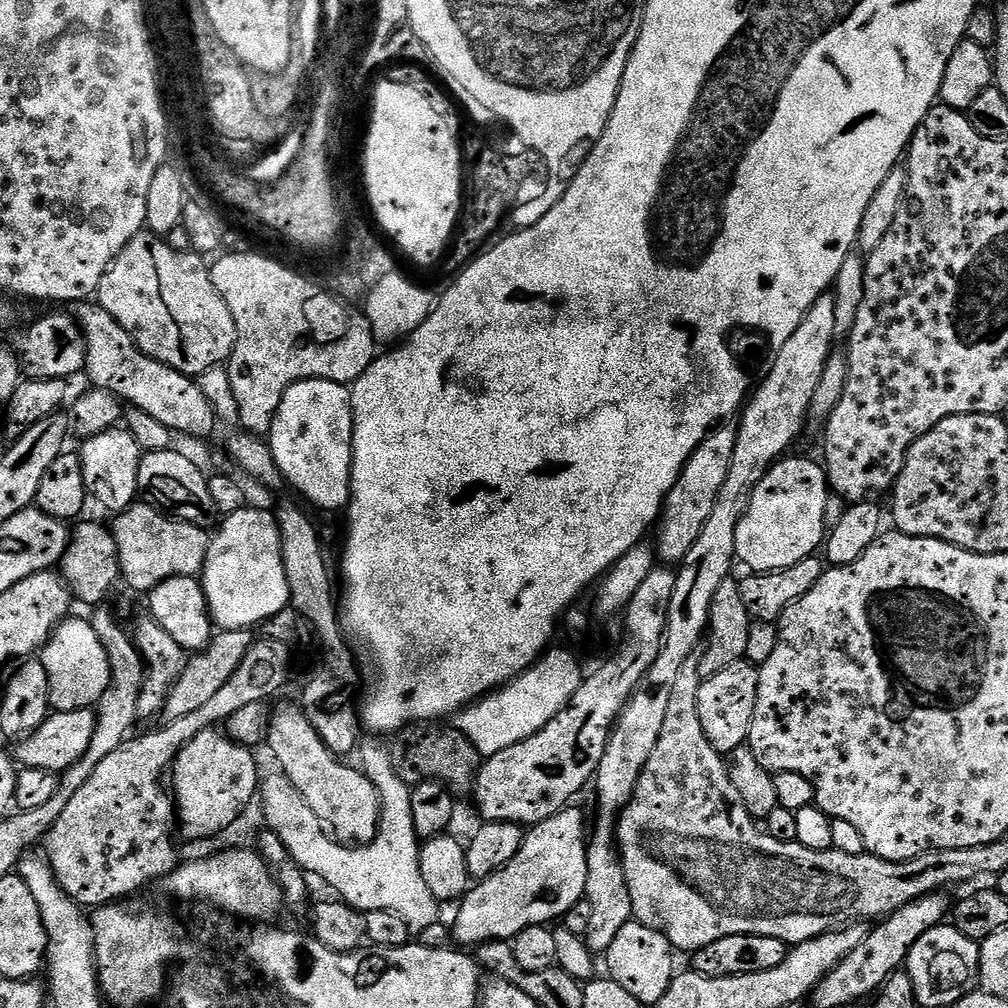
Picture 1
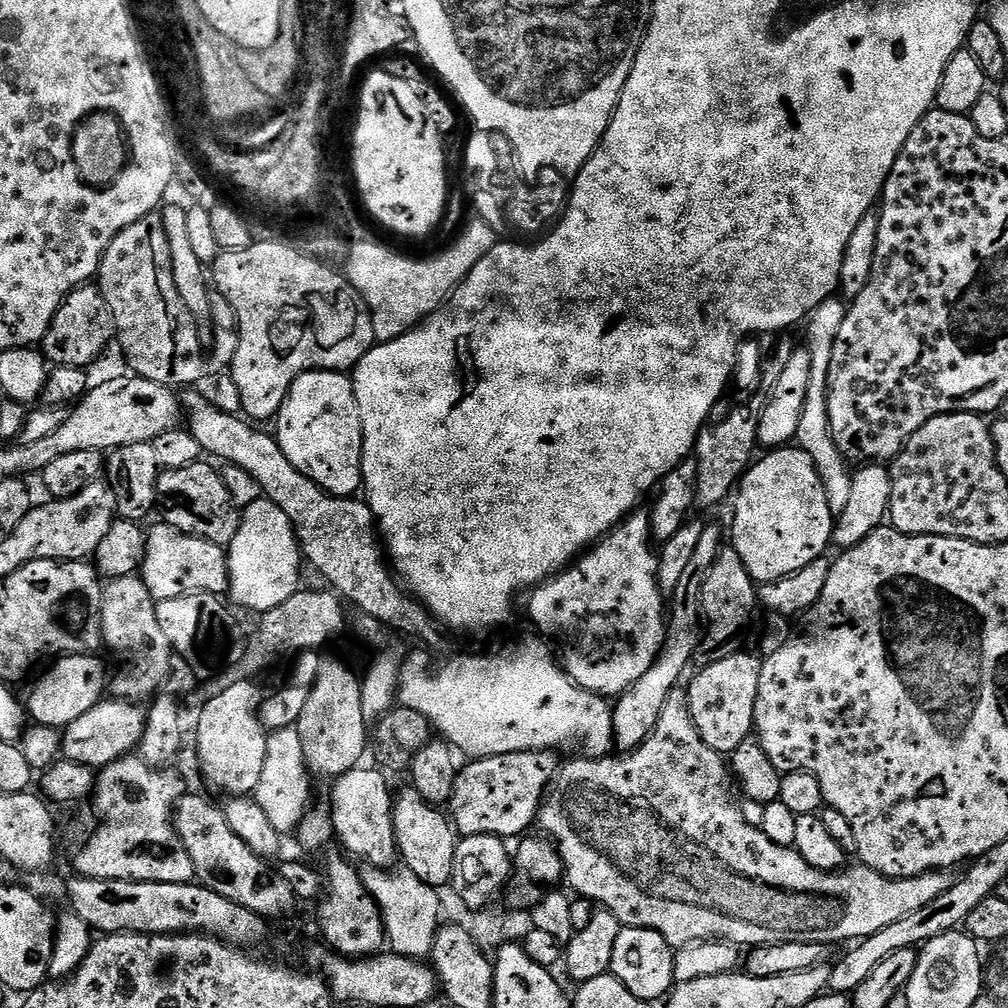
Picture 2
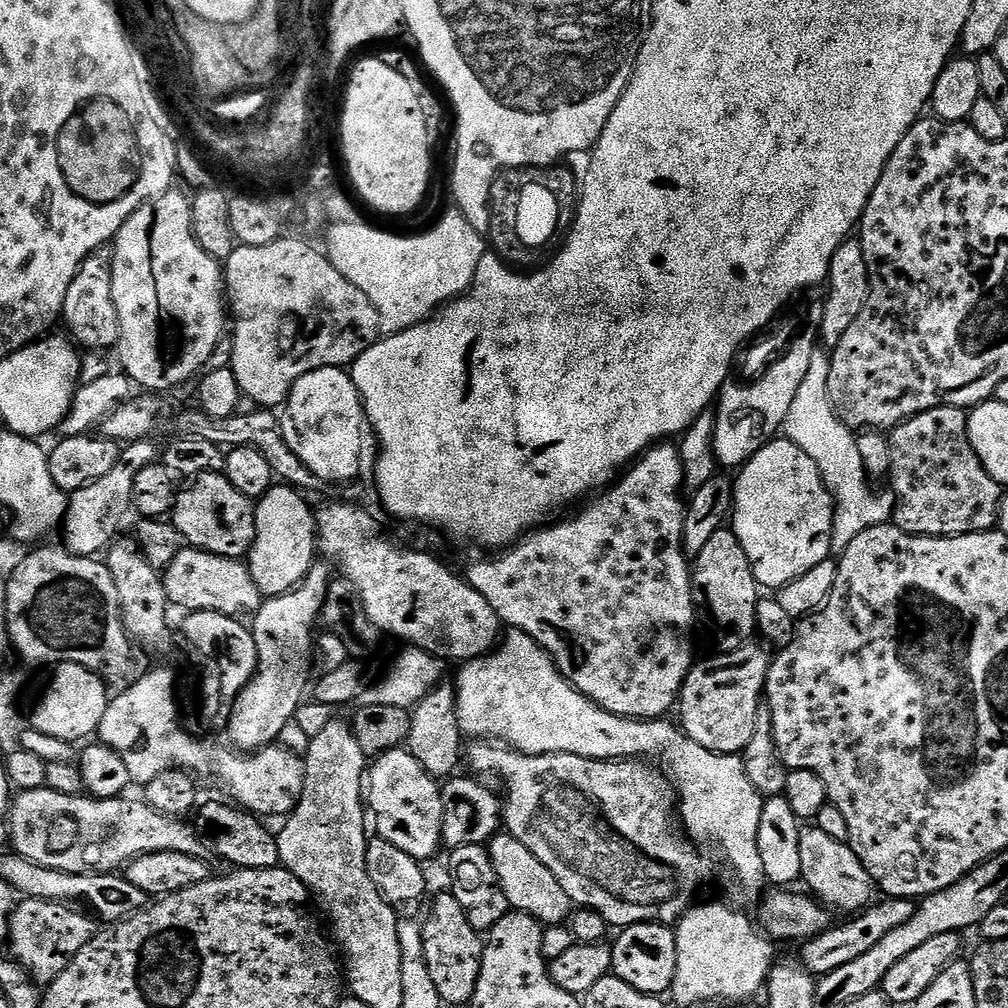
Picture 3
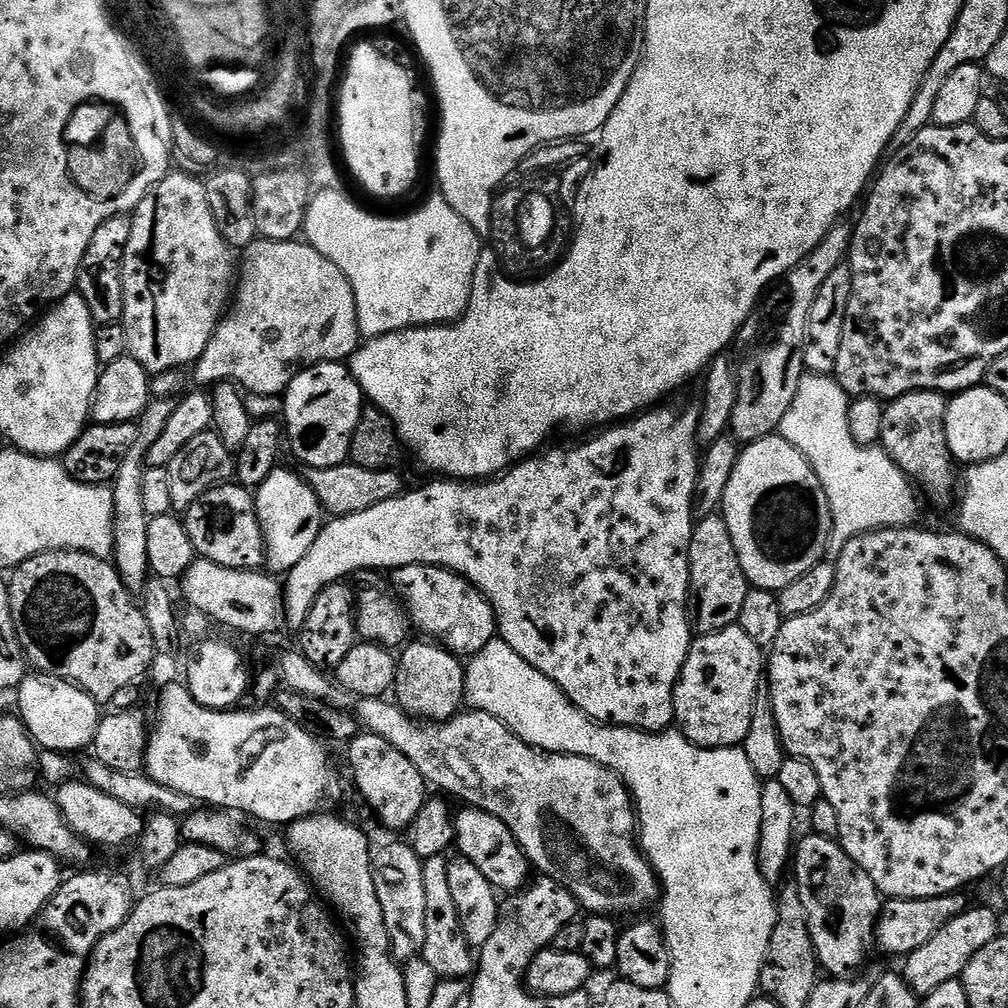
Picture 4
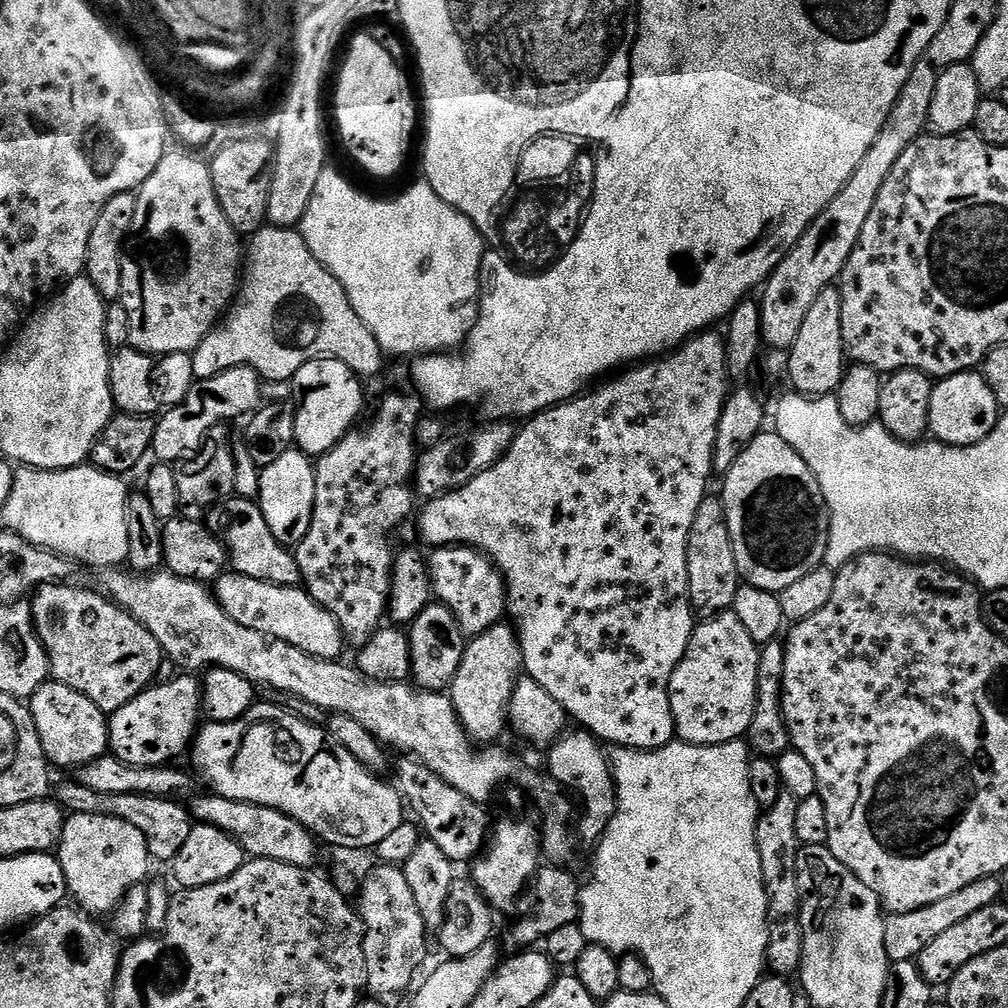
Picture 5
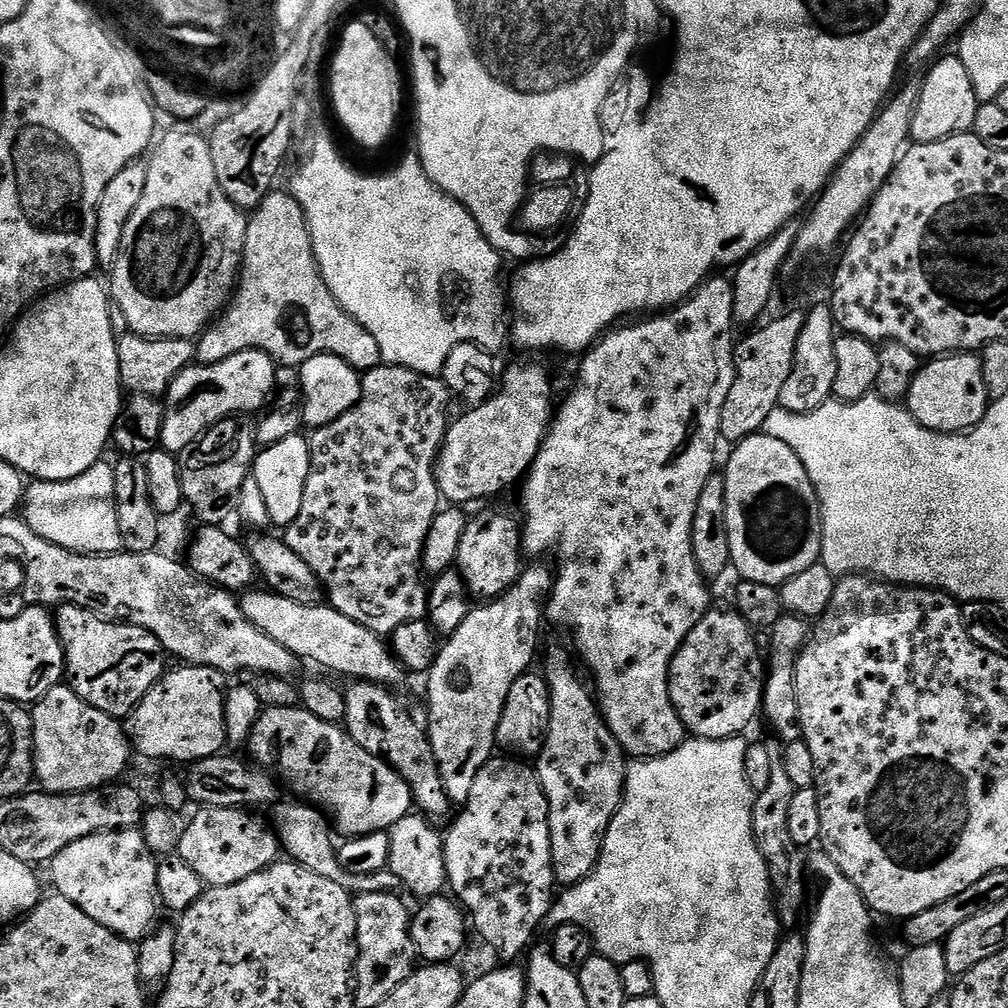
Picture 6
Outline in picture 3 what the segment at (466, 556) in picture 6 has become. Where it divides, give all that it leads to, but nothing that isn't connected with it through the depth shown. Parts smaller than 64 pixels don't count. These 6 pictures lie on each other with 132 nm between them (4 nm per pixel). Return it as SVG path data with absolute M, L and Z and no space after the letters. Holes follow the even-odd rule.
M324 504L320 509L315 509L314 523L316 525L316 542L319 555L328 562L336 560L337 566L340 567L339 575L343 577L343 579L349 580L350 583L360 591L362 606L366 606L366 614L370 614L370 620L380 628L381 633L388 635L389 632L390 635L397 636L398 639L404 640L400 642L403 642L405 645L426 650L431 656L437 656L442 662L448 662L448 660L460 660L459 662L476 660L479 656L485 656L485 654L496 647L502 635L502 625L498 614L494 614L494 606L490 606L490 602L486 602L486 598L482 598L482 594L478 594L478 590L474 590L463 575L455 576L446 565L439 564L428 552L403 552L398 545L391 544L391 542L380 533L380 528L376 525L375 518L372 517L366 509L359 508L356 504Z

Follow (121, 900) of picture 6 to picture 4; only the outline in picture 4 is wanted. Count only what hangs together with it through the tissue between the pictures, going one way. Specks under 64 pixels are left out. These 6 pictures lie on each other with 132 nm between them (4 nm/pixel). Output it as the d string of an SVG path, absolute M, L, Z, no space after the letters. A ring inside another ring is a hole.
M73 778L55 789L54 799L64 821L74 834L89 845L100 848L120 848L123 844L139 841L145 817L137 809L124 805L117 798L104 794L83 779Z

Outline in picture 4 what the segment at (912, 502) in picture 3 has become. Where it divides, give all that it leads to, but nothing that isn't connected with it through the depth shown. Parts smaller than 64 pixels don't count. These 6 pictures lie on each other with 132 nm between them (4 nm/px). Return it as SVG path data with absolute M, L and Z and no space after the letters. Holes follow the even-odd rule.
M918 390L887 401L882 418L880 444L888 456L903 470L913 485L938 507L944 508L958 492L958 465L946 442L946 410L949 397L942 392Z

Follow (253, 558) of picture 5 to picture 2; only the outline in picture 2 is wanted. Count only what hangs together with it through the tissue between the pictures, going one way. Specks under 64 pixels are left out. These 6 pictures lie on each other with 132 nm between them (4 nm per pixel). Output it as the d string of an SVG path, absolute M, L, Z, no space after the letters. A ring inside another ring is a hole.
M197 462L181 468L165 468L156 483L156 498L159 507L164 507L167 523L173 524L191 536L201 536L203 540L213 540L215 544L227 546L232 543L240 525L241 513L226 490L219 471L205 462Z

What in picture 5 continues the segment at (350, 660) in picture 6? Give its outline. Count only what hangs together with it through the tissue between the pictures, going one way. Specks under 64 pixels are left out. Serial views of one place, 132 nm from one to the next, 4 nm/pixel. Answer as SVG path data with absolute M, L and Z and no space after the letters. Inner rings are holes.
M225 570L214 582L214 595L222 610L226 610L238 626L246 626L246 630L258 630L258 634L298 646L298 650L319 660L340 660L346 652L338 622L334 622L330 613L318 606L303 587L274 586L258 578L246 578L241 572Z

